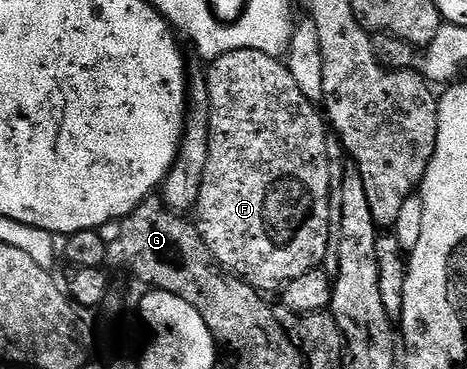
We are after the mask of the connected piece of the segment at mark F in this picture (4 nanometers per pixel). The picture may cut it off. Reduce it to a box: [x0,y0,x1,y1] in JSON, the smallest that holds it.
[196,49,332,295]

